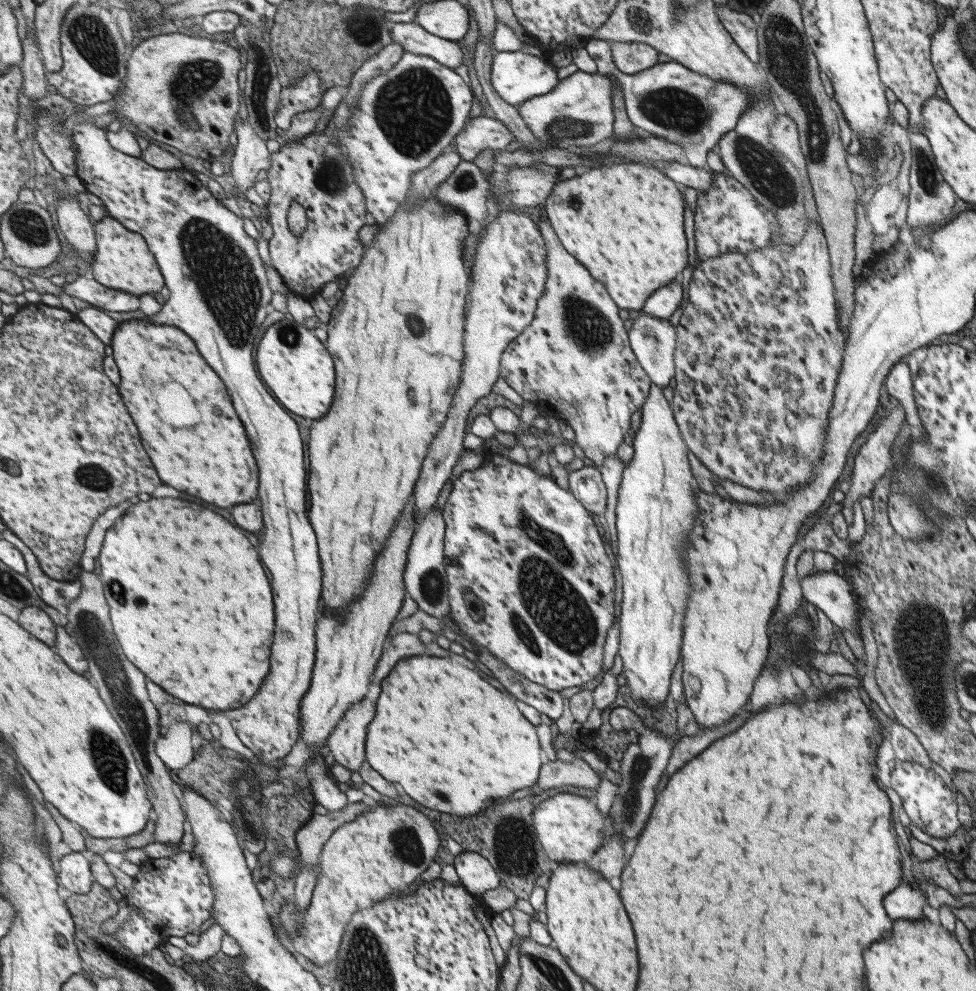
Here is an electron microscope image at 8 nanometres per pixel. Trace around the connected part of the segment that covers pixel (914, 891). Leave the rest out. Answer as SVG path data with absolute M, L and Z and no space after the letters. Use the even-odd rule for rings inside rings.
M901 882L885 898L883 908L891 920L923 919L924 892L915 883Z

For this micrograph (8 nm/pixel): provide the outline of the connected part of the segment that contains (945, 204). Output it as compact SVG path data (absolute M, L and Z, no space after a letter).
M907 130L907 138L909 139L909 154L911 154L911 163L909 164L909 192L907 195L907 212L906 221L910 229L916 226L928 224L945 224L952 220L953 214L949 210L949 206L953 206L955 194L949 190L949 186L941 180L939 170L933 162L933 156L926 137L921 131Z

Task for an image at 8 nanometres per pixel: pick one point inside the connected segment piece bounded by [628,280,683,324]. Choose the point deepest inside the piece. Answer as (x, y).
(662, 305)

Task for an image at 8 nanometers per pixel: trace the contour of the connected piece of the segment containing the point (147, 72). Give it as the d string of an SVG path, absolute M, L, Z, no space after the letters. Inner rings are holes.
M186 31L184 33L163 34L163 36L155 36L155 38L147 38L141 41L133 50L128 59L128 77L125 79L125 90L124 93L117 96L115 107L115 115L119 118L126 118L145 132L148 136L153 138L155 141L165 143L170 147L174 147L179 151L191 155L193 157L213 160L216 158L222 158L225 149L231 145L229 142L229 134L236 132L236 121L239 116L243 115L244 105L241 98L241 88L239 88L239 74L244 71L244 53L240 48L233 48L227 41L219 42L219 40L213 40L209 36L197 36L196 33Z

